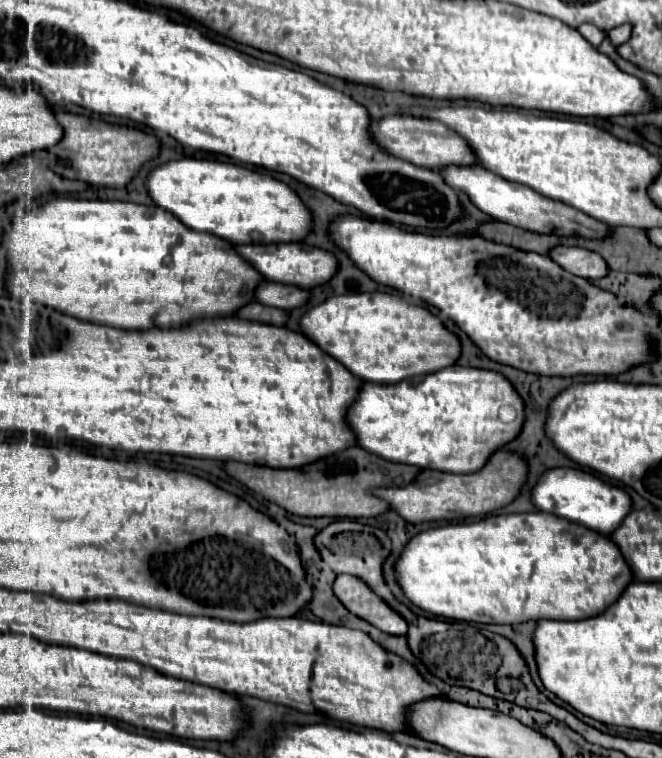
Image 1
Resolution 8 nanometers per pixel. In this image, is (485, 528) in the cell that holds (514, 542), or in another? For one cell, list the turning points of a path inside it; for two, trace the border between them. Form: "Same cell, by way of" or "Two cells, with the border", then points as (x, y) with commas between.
Same cell, by way of (500, 536)

